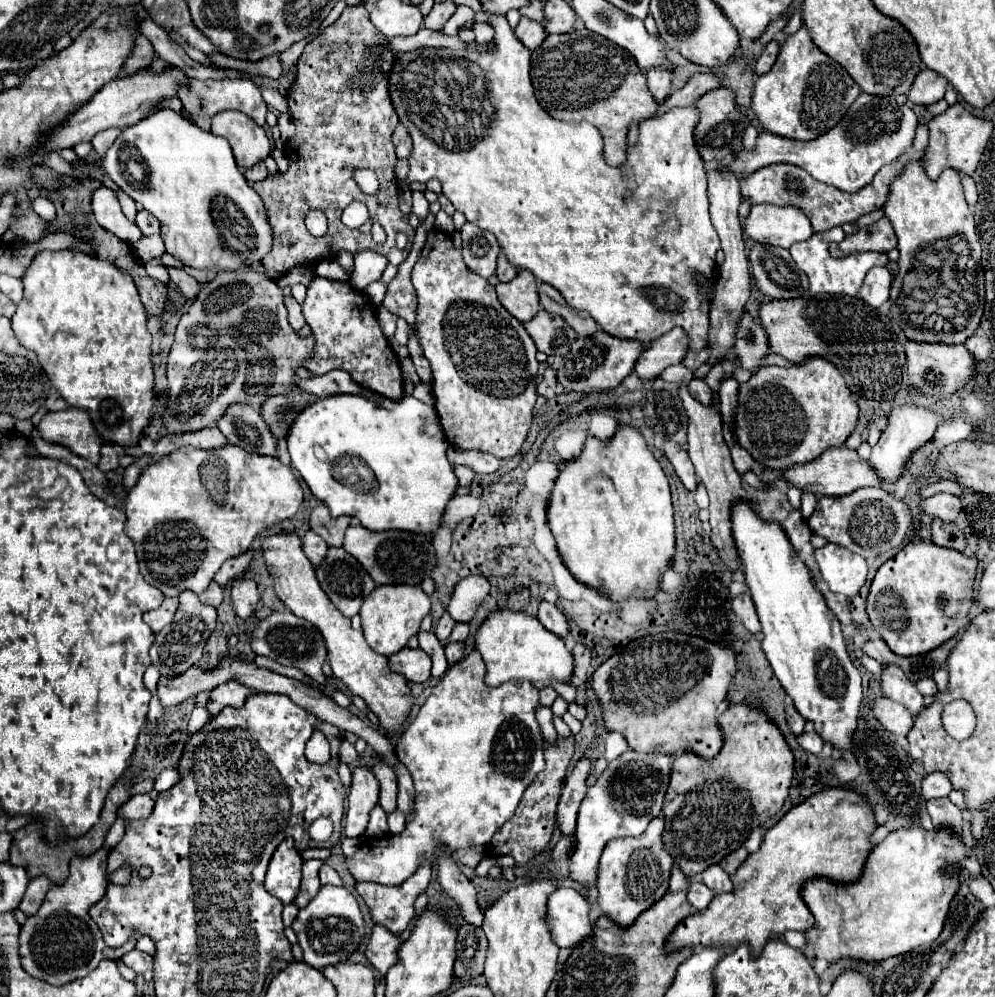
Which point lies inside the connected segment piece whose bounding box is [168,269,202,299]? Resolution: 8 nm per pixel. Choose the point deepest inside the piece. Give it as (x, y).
(188, 285)

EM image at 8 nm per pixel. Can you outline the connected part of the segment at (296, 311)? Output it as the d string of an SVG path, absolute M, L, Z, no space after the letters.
M286 293L284 303L286 303L286 309L288 309L288 321L290 321L292 329L294 329L294 331L300 331L300 329L306 325L304 315L302 315L302 311L300 311L300 303L298 303L290 293Z

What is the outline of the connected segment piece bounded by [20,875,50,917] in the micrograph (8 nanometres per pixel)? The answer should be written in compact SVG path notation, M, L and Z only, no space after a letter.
M42 875L32 879L28 889L26 889L26 895L24 895L22 903L20 903L20 911L24 911L26 917L36 915L40 905L42 905L42 901L44 901L44 897L46 897L46 893L48 893L48 889L50 889L50 883Z

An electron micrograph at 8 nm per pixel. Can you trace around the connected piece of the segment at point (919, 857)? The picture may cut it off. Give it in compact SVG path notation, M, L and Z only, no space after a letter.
M900 829L890 833L880 845L876 845L862 869L862 875L854 883L834 883L830 879L808 879L802 889L802 899L812 911L816 925L808 929L806 945L814 949L814 957L836 963L838 959L856 959L866 963L878 963L890 957L904 955L920 945L938 939L950 901L958 891L960 859L966 857L962 839L952 839L948 831L928 833L924 829Z

